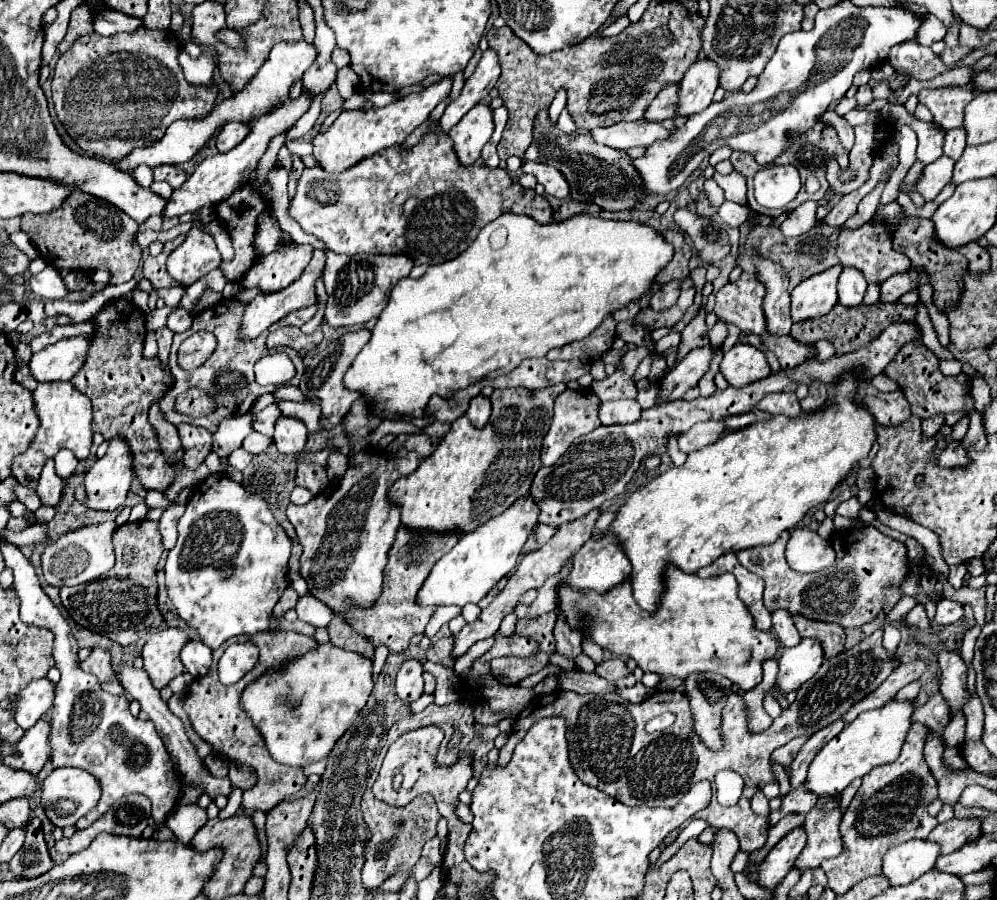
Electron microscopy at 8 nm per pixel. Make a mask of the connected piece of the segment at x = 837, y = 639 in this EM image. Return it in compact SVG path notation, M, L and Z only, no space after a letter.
M794 616L794 620L802 638L816 638L822 644L826 660L846 650L844 648L846 634L844 634L844 628L840 628L840 624L804 620L804 616Z

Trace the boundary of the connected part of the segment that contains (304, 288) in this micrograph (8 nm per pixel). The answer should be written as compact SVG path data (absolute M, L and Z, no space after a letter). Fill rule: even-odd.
M314 250L312 252L312 260L308 262L308 266L304 268L302 276L292 282L292 286L280 290L280 292L272 292L272 296L256 296L244 310L242 314L242 322L240 322L240 332L238 332L238 340L254 340L258 338L264 330L268 330L272 324L276 324L278 320L282 320L286 314L298 310L298 308L306 308L306 306L314 306L316 304L316 292L314 292L314 282L316 278L322 276L322 268L324 268L324 252Z

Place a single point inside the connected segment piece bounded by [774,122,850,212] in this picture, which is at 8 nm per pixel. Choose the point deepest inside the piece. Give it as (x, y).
(810, 152)

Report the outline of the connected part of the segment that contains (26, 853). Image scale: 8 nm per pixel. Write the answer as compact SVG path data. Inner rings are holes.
M30 814L30 820L28 820L24 832L26 832L24 846L10 860L10 870L14 874L18 874L20 878L36 878L44 872L48 872L54 866L54 862L46 850L40 820L34 814Z

